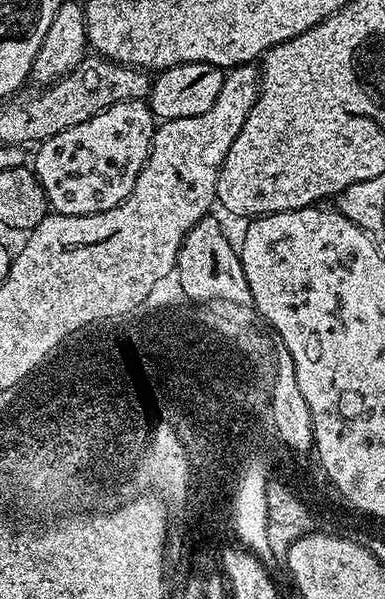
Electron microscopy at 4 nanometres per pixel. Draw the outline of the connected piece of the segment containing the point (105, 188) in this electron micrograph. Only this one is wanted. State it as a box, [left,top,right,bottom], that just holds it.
[33,100,157,216]

